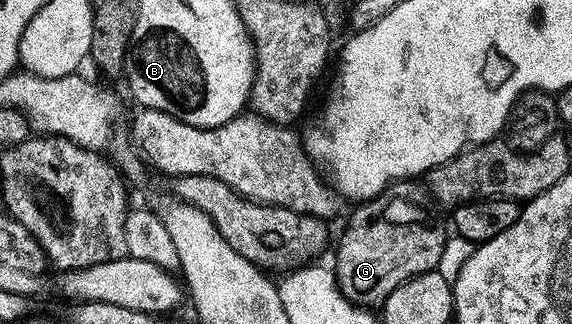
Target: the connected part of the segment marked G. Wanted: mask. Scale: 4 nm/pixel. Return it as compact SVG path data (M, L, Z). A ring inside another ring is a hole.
M410 180L387 184L382 193L355 208L342 232L338 257L332 262L338 288L351 303L380 306L405 280L439 267L446 252L446 228L423 185Z

